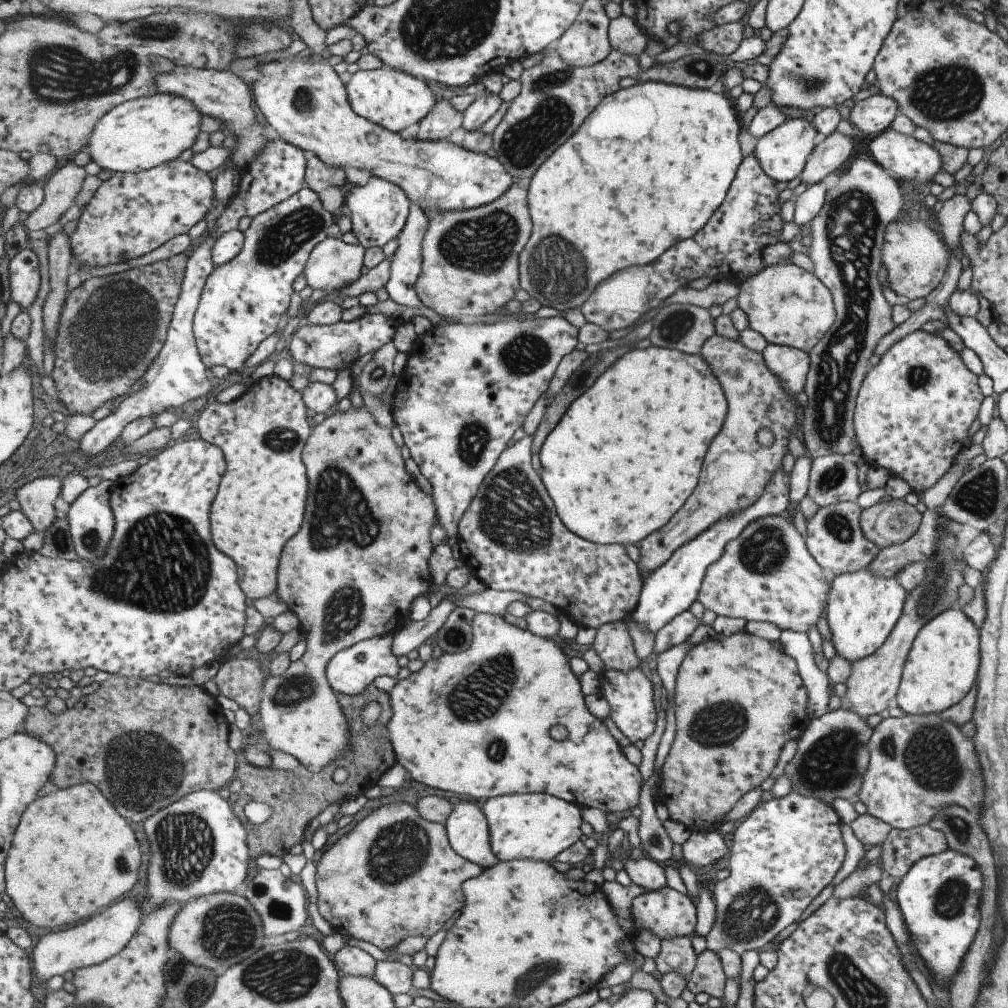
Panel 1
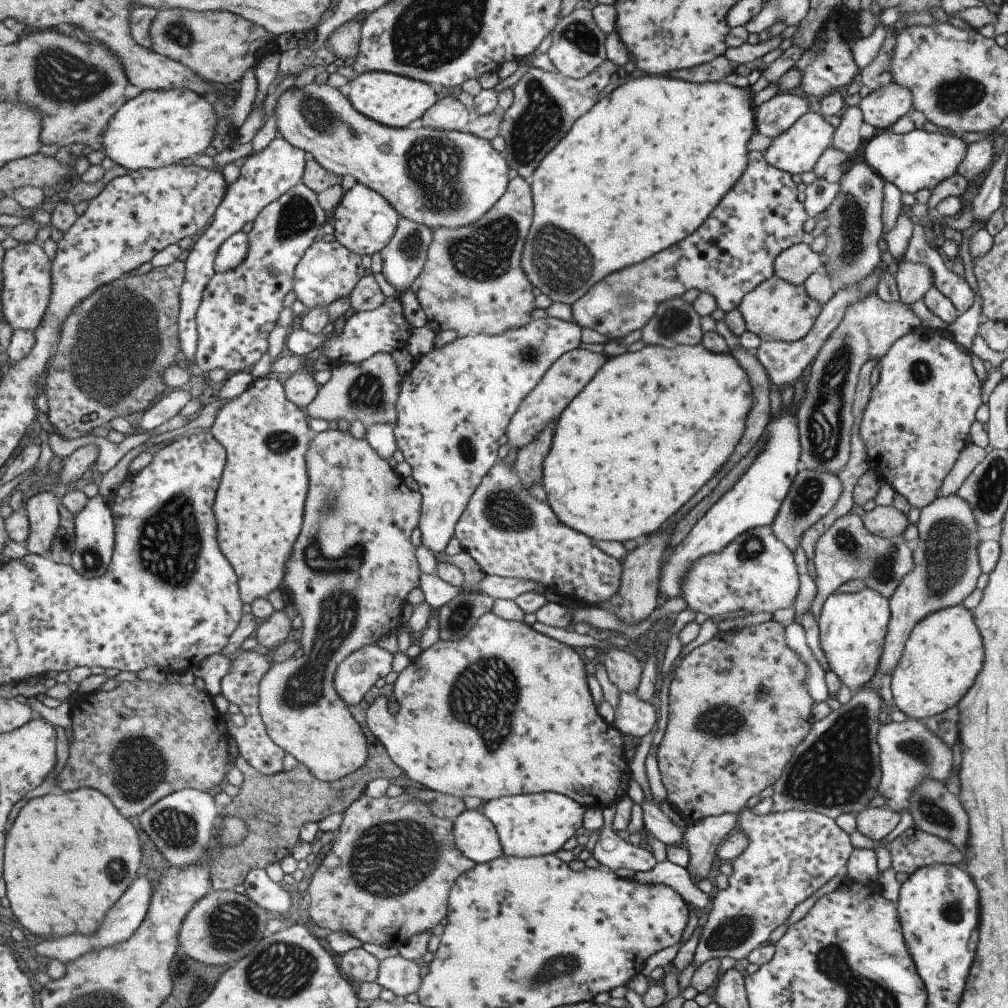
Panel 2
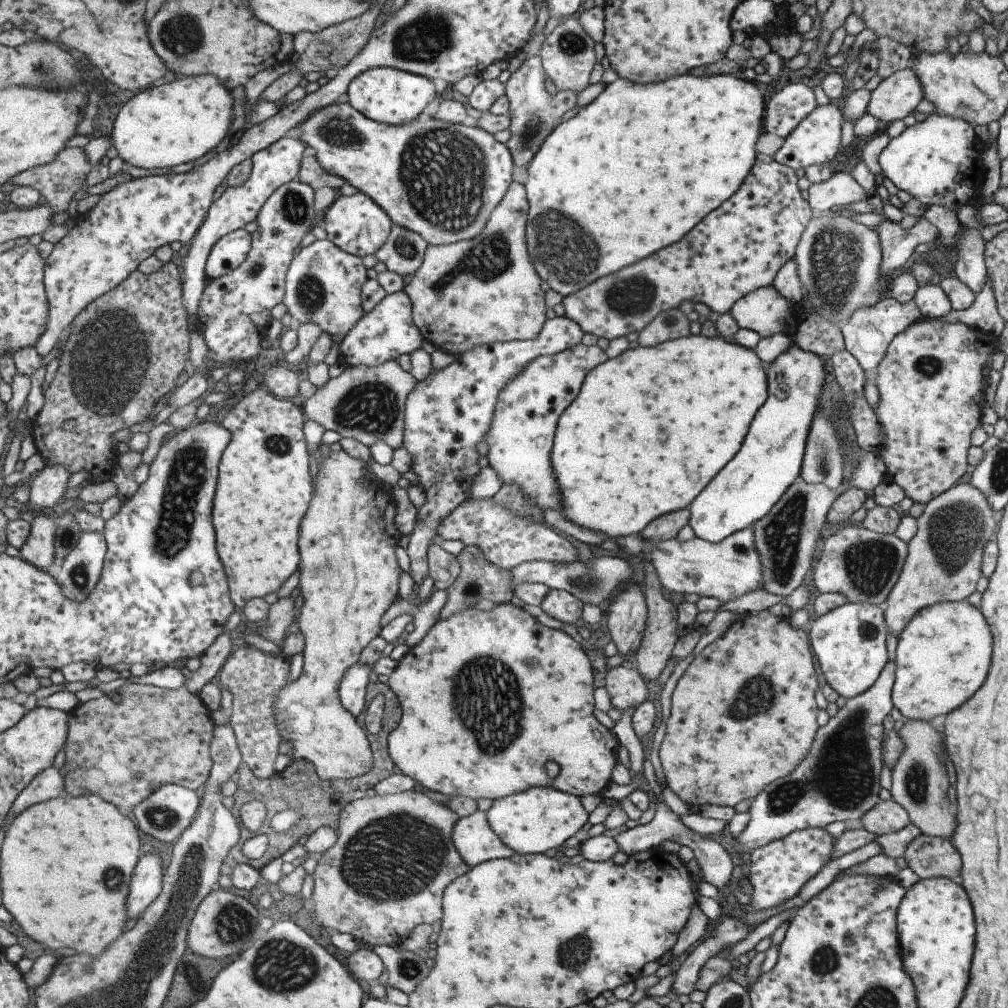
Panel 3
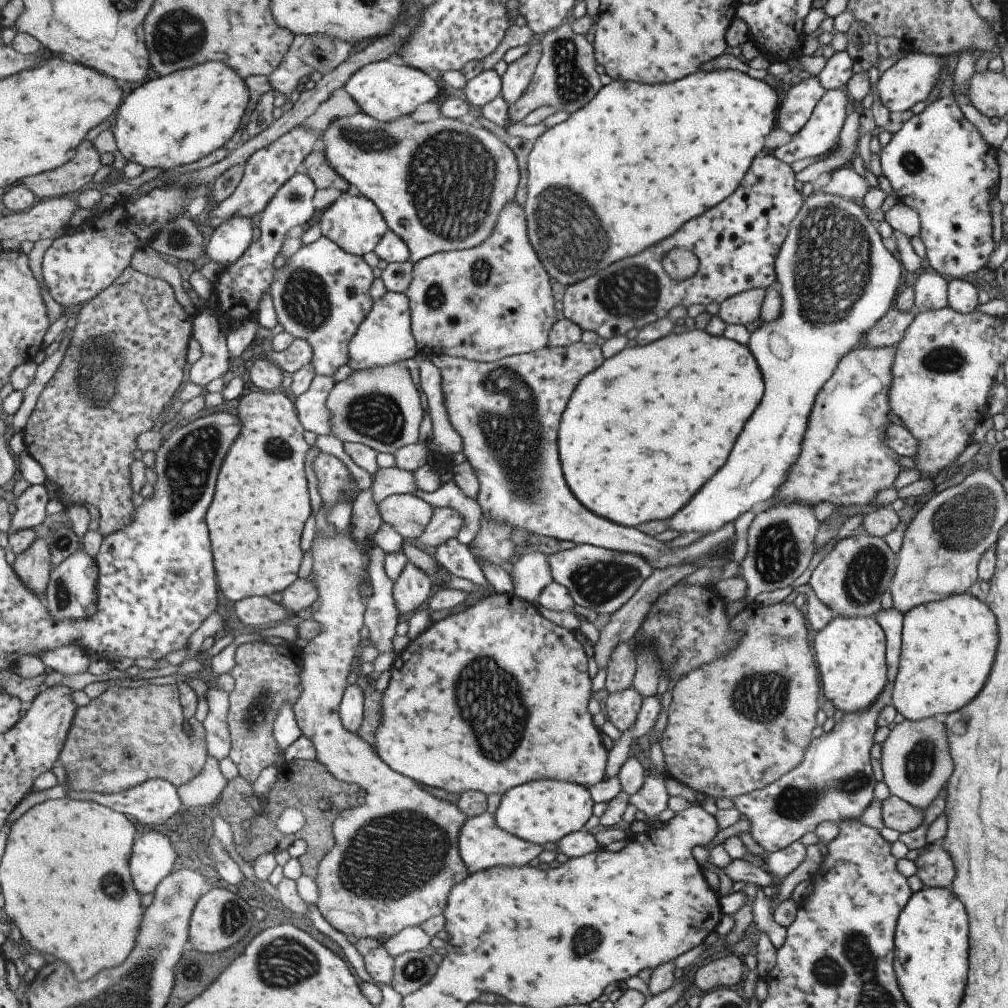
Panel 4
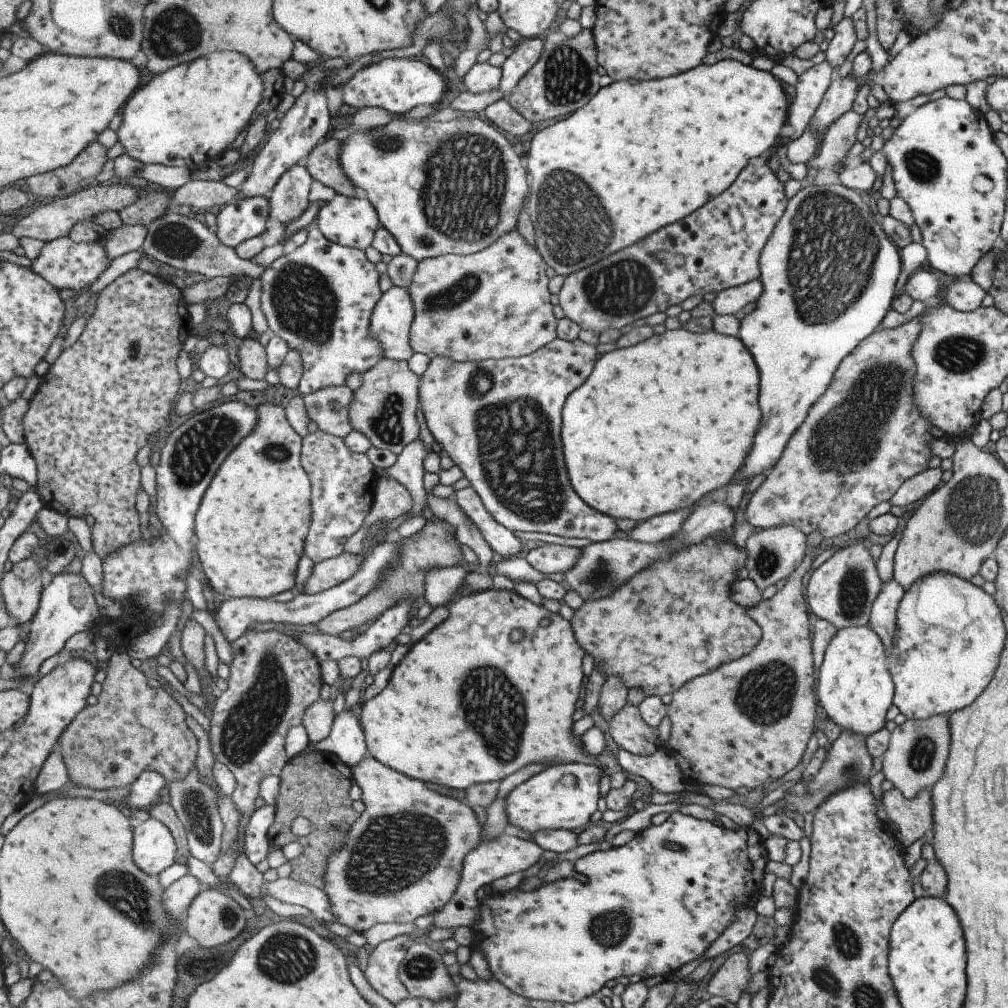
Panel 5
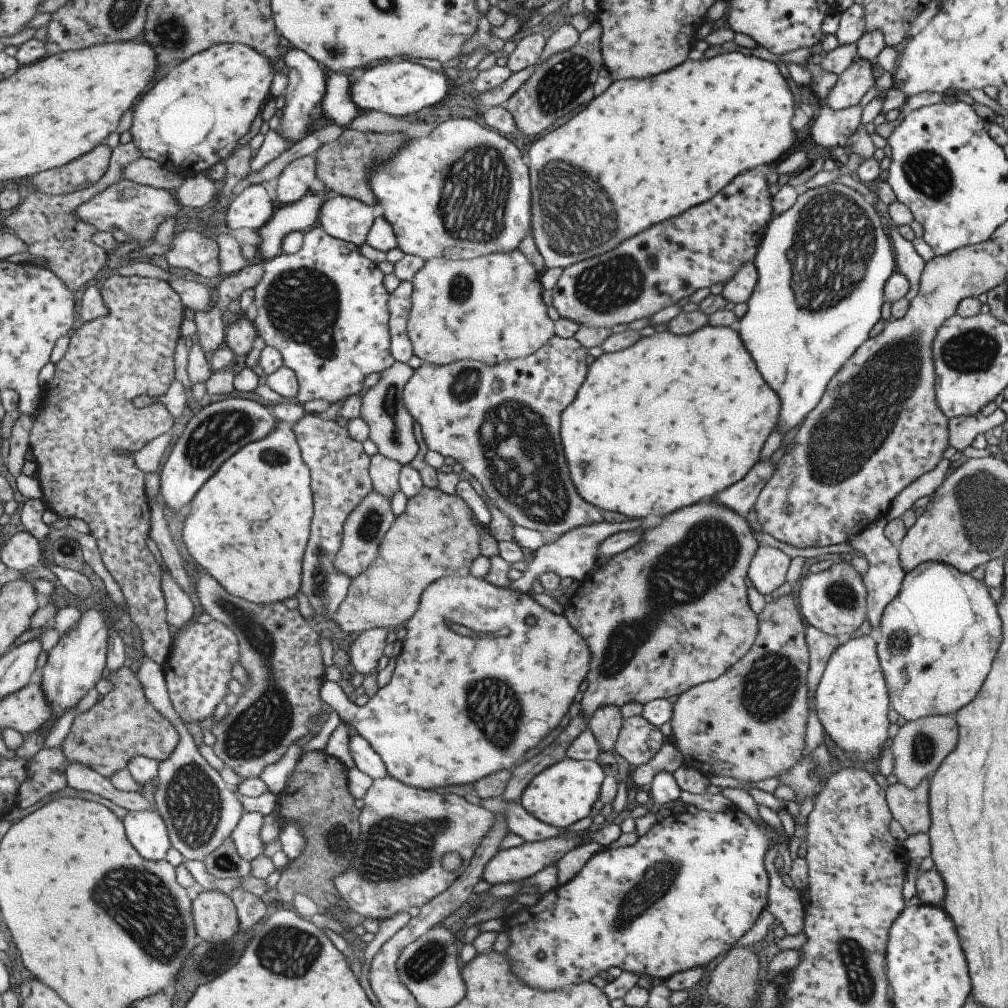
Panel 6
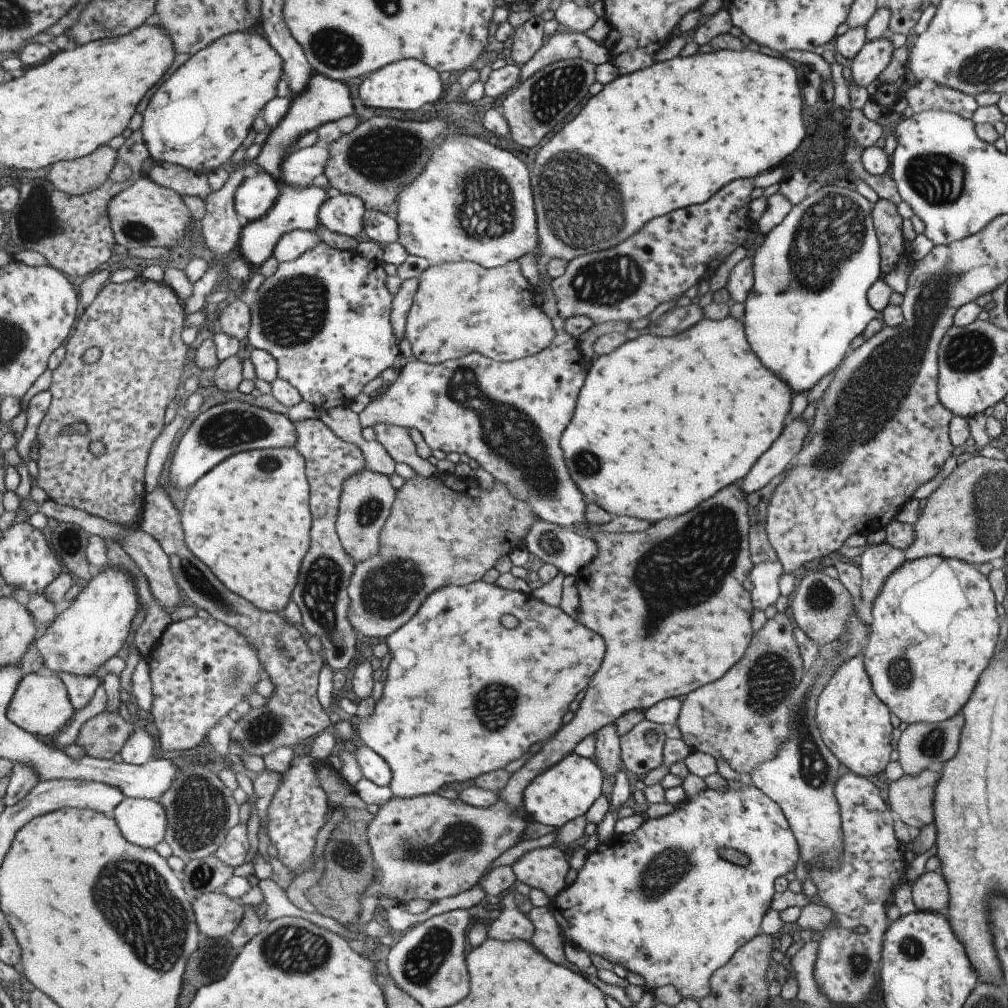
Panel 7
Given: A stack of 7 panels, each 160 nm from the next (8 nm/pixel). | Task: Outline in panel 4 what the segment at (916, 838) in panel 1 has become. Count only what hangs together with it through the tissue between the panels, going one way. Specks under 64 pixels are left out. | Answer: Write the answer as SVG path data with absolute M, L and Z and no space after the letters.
M939 841L926 845L925 850L914 860L917 878L924 887L930 889L949 888L953 880L953 866L949 856L940 847Z

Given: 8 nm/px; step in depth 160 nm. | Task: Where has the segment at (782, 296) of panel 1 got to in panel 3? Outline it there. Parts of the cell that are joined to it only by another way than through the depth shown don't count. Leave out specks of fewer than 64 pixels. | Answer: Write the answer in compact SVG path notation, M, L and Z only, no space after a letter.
M771 286L759 287L742 296L738 301L735 301L728 312L737 323L739 329L754 330L763 338L765 336L783 331L785 324L795 326L795 318L791 316L788 302Z

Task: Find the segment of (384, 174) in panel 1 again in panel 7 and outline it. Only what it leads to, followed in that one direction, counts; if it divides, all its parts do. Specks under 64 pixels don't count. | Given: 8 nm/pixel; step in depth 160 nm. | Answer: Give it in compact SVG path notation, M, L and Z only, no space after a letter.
M456 129L449 132L421 176L402 190L395 214L400 232L399 242L411 255L425 257L435 265L471 261L492 269L521 260L525 254L540 248L531 172L514 153L505 152L481 138L461 134Z

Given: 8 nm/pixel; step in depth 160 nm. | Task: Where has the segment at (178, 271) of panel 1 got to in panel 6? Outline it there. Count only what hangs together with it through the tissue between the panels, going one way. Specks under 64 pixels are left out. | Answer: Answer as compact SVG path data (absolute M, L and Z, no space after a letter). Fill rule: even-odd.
M116 274L108 277L101 289L107 313L95 320L91 320L91 322L84 323L70 338L68 350L59 363L55 365L55 375L45 385L41 400L46 404L42 404L35 414L36 419L31 431L30 446L38 465L37 478L40 480L44 492L43 500L57 515L66 516L67 518L81 518L89 526L90 532L97 537L106 567L123 591L130 618L141 630L141 647L149 659L164 666L168 658L171 657L172 644L174 643L174 637L171 634L173 626L168 621L168 604L162 587L164 572L161 571L161 564L155 558L155 554L147 548L149 546L147 544L147 536L149 536L149 530L151 530L151 508L149 507L147 494L145 494L145 473L138 467L134 455L143 450L147 444L158 436L169 432L173 428L173 424L175 424L174 416L163 404L162 400L175 380L175 348L177 348L177 342L181 338L181 324L185 320L186 306L181 304L181 296L167 280L137 275L123 277ZM139 396L151 396L151 398L155 398L155 402L139 408L139 406L135 406L135 398L139 398Z

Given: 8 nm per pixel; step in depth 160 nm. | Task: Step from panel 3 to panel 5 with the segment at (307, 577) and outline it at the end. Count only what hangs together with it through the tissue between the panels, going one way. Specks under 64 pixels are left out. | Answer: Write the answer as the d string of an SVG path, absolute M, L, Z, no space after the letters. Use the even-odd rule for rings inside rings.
M327 698L326 700L317 700L313 706L309 706L303 716L302 725L305 726L310 741L321 743L329 738L337 717L335 710L333 710L333 702ZM374 757L350 767L363 790L366 809L347 834L345 848L327 858L325 889L337 922L365 934L377 924L413 924L425 914L435 914L452 902L463 872L463 860L477 848L483 834L477 814L467 802L439 794L424 781L411 778L378 762Z

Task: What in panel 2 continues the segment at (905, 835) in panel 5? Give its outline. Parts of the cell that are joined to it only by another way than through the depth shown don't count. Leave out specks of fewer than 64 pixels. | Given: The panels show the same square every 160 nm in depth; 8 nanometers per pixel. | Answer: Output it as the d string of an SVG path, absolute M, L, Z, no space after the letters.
M867 807L855 814L855 820L857 832L877 843L895 828L899 813L887 807Z

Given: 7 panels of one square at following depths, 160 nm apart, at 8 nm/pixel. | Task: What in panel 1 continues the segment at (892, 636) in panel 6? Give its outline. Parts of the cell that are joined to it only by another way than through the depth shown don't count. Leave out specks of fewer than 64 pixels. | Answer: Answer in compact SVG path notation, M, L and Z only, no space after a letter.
M946 609L917 632L903 664L893 704L907 715L943 713L957 704L973 686L979 670L977 627L962 610Z

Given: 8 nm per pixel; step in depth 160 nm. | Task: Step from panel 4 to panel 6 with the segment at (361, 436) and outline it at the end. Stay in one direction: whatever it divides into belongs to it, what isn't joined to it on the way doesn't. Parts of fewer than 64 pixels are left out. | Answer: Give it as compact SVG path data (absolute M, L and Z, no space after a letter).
M395 360L391 368L382 372L382 379L362 394L362 417L370 426L370 439L379 447L379 453L403 464L411 464L420 451L414 426L416 420L407 410L404 388L414 375L414 369L407 363Z

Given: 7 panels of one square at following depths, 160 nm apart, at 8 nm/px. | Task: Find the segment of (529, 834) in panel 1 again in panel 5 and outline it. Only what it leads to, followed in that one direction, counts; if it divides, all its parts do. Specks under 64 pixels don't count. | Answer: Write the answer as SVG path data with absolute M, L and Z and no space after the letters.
M593 764L550 766L508 794L506 808L510 823L530 834L579 830L587 826L591 816L597 812L601 778L604 778L603 772Z

